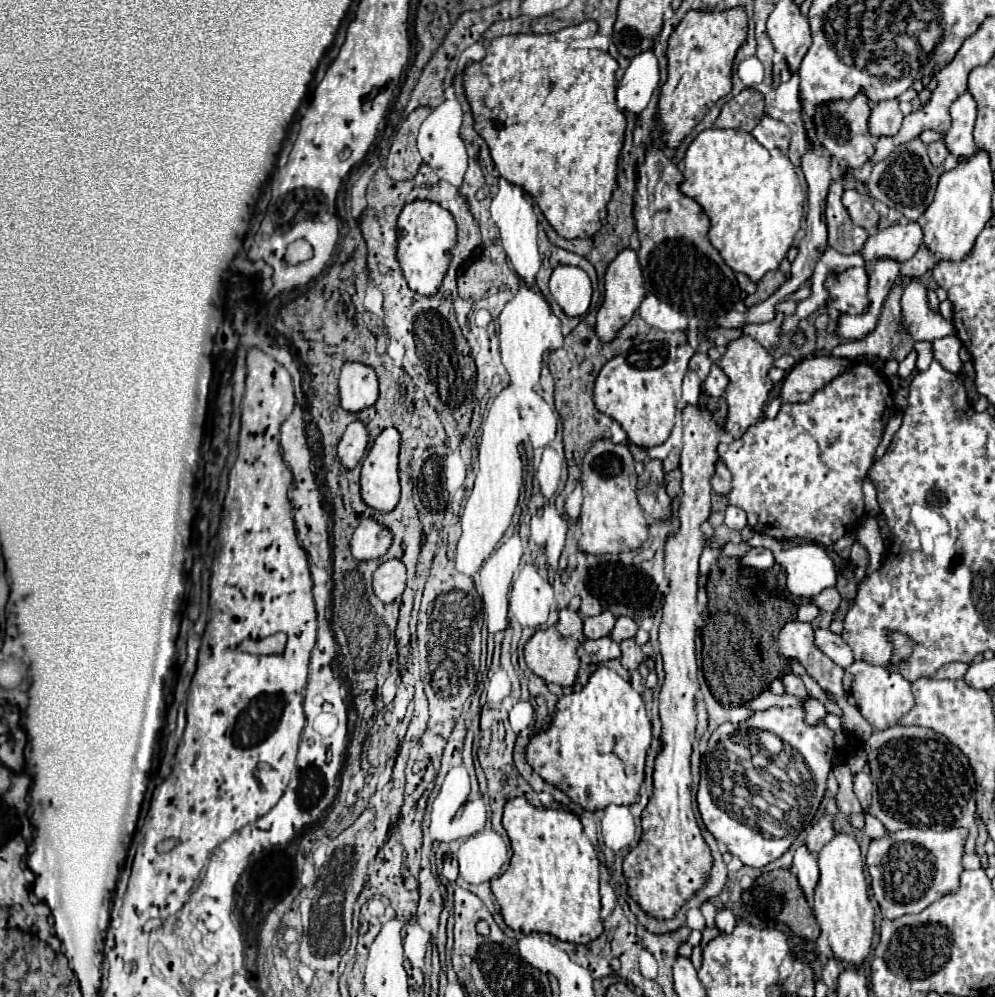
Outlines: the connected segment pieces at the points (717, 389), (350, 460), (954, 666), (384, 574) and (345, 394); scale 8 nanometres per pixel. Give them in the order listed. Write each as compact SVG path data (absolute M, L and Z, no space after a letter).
M714 365L708 379L702 383L702 391L706 395L712 395L712 397L722 397L726 385L728 385L728 379L726 379L724 371L718 365Z
M356 419L346 427L346 433L338 445L338 457L342 465L346 469L356 467L356 463L362 459L366 451L366 445L368 445L368 429L360 419Z
M954 661L954 663L948 663L944 667L938 669L936 673L936 679L962 679L964 673L968 671L968 663L962 663L962 661Z
M400 559L384 561L374 573L374 593L380 601L392 603L396 601L406 589L406 567Z
M346 361L340 371L340 403L344 409L358 413L378 399L378 379L370 365Z

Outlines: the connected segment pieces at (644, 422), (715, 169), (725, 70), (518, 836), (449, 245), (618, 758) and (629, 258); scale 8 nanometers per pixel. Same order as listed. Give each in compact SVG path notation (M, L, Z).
M652 341L640 343L626 353L616 355L596 377L594 403L598 411L616 419L628 439L638 447L650 449L664 443L674 427L676 401L680 399L682 379L694 352L688 343L672 347L666 341Z
M704 129L688 147L684 157L684 183L680 191L696 199L712 221L710 243L720 251L734 273L748 275L754 283L768 271L776 271L794 243L804 215L804 191L798 183L796 169L780 149L764 149L748 131Z
M728 9L728 11L688 11L686 17L680 21L680 25L674 29L674 33L668 39L666 59L668 59L668 79L660 89L658 95L658 113L656 123L662 127L658 141L668 147L676 149L682 139L702 121L702 117L712 109L712 105L726 97L732 89L732 61L738 51L738 47L746 41L748 21L744 9Z
M510 799L510 803L506 803L506 809L504 809L504 829L510 837L510 845L512 845L512 859L510 859L510 865L508 869L498 877L498 879L492 879L490 881L490 887L492 887L492 893L496 897L496 901L500 903L500 911L502 911L502 917L506 921L508 927L512 927L514 931L522 931L522 933L532 933L532 931L538 931L538 933L548 933L560 941L570 941L570 943L590 943L594 941L596 937L602 935L604 927L602 927L602 919L600 919L600 883L598 883L598 857L596 857L596 851L592 847L592 843L588 841L588 837L584 835L584 829L582 829L582 823L580 819L570 813L570 811L558 811L558 809L544 809L544 807L532 807L526 799Z
M412 201L398 217L398 261L408 287L420 295L434 295L448 271L452 249L456 245L454 217L432 201Z
M598 667L582 691L564 695L556 705L556 717L546 731L532 737L526 759L532 769L554 787L562 789L584 811L598 811L612 803L632 805L644 781L644 759L650 747L650 719L640 693L616 671Z
M624 249L610 263L610 267L606 271L606 277L604 277L604 301L602 301L602 307L598 309L596 327L594 327L594 331L596 331L596 335L602 343L610 343L618 335L618 331L632 319L632 315L638 309L644 295L646 295L646 289L644 289L642 269L640 269L636 251Z

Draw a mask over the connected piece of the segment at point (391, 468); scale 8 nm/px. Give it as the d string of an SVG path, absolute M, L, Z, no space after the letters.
M388 427L376 437L362 461L362 499L378 511L392 511L400 499L398 451L400 433Z

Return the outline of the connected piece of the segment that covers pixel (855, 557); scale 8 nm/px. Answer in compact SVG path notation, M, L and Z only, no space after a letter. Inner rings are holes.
M854 543L852 551L850 551L850 561L854 567L866 567L868 565L868 551L864 547L860 547L858 543Z

